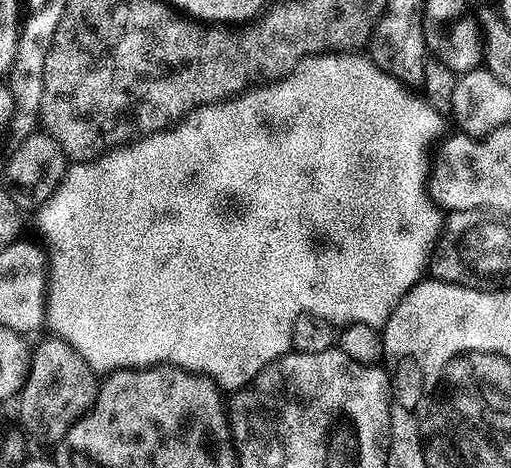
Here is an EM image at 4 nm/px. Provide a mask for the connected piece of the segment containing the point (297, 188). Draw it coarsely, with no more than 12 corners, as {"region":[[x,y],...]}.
{"region":[[305,58],[65,171],[47,326],[225,392],[384,327],[446,119]]}

